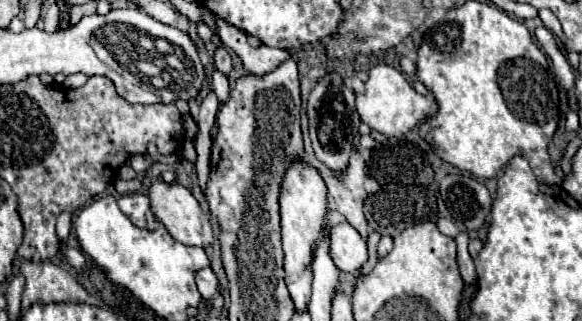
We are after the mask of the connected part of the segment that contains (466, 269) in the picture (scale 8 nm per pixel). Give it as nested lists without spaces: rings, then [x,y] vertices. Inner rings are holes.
[[[459,233],[459,235],[455,237],[455,241],[457,241],[457,263],[459,263],[459,271],[461,271],[463,281],[469,285],[469,283],[473,283],[473,281],[477,279],[473,259],[471,259],[471,255],[469,255],[469,251],[467,251],[469,237],[467,237],[467,233]]]

